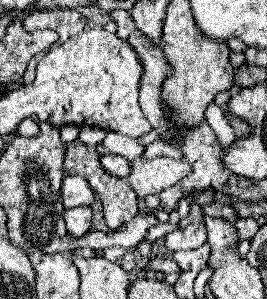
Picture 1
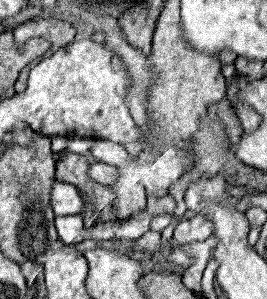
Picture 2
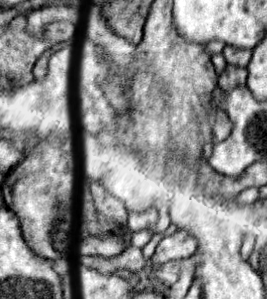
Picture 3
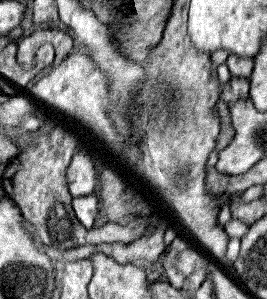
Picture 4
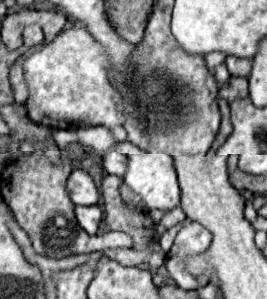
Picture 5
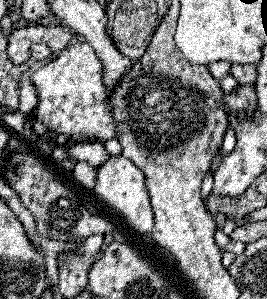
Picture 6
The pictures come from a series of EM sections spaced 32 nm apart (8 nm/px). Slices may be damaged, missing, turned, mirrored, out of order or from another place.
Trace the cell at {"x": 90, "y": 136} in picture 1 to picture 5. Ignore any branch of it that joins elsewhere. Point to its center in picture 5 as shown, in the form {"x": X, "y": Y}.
{"x": 62, "y": 137}

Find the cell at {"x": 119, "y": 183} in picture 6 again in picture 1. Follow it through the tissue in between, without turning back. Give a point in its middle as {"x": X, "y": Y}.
{"x": 149, "y": 177}

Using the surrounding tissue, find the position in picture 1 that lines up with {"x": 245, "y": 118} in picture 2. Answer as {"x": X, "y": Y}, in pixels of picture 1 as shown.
{"x": 237, "y": 127}

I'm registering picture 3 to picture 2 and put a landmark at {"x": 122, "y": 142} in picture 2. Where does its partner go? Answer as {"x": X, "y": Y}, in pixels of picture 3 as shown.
{"x": 98, "y": 134}

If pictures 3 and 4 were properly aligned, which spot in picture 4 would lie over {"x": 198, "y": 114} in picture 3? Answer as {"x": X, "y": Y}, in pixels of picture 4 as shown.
{"x": 201, "y": 125}

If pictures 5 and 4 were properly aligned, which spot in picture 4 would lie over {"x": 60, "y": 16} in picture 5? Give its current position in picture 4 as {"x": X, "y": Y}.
{"x": 68, "y": 38}

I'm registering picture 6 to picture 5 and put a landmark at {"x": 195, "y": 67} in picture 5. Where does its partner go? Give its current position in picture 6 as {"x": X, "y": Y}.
{"x": 200, "y": 76}

